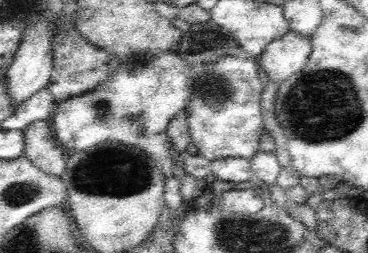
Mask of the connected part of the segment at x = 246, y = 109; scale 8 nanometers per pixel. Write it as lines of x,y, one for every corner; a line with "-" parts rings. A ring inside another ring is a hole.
223,55
223,57
215,59
215,61
199,63
199,65
188,69
188,87
191,93
185,111
191,140
199,150
198,155
209,161
227,157
250,160
251,156
255,155
260,149
259,143
263,135
266,134
262,114
260,113
261,95
265,85
259,79
258,70
257,59
243,59
238,55

